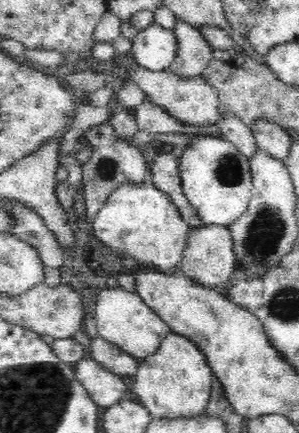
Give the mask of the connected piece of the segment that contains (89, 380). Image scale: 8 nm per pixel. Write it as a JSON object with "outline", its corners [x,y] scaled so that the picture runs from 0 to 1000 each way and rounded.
{"outline":[[[274,829],[247,843],[258,871],[328,938],[358,942],[428,910],[408,868],[368,859],[324,831]]]}

